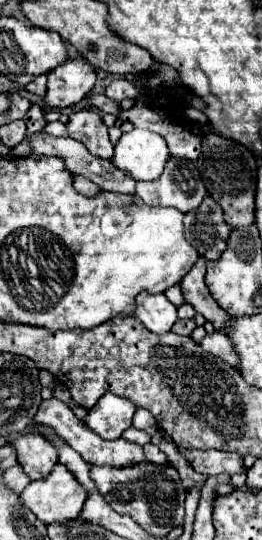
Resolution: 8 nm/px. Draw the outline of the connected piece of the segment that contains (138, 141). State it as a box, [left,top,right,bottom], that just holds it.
[112,128,170,180]

